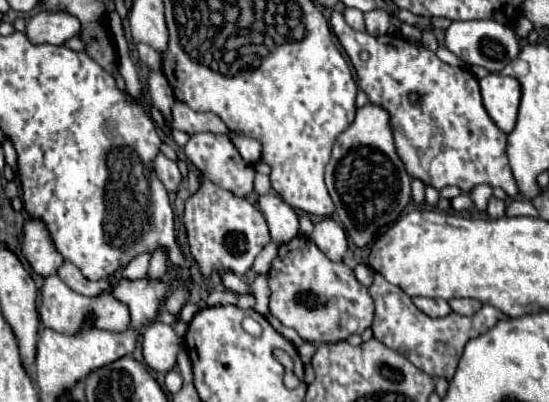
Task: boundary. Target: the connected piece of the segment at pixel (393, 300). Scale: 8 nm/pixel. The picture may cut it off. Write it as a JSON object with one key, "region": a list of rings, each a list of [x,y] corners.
{"region":[[[375,274],[375,280],[369,286],[369,294],[375,300],[375,320],[371,326],[373,336],[387,348],[403,354],[413,366],[417,366],[425,374],[433,378],[445,378],[447,382],[451,382],[459,366],[465,344],[471,338],[489,332],[497,322],[509,320],[507,314],[503,314],[491,304],[485,304],[473,316],[461,316],[451,312],[445,318],[429,318],[413,304],[413,300],[401,288],[389,284],[381,274]]]}

